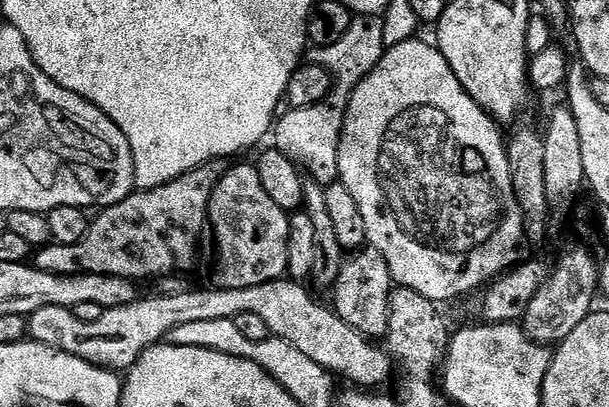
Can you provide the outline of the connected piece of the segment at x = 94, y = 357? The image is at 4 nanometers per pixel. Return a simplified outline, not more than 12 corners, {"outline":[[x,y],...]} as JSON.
{"outline":[[297,281],[30,313],[29,337],[127,371],[186,323],[260,315],[353,387],[395,361]]}

